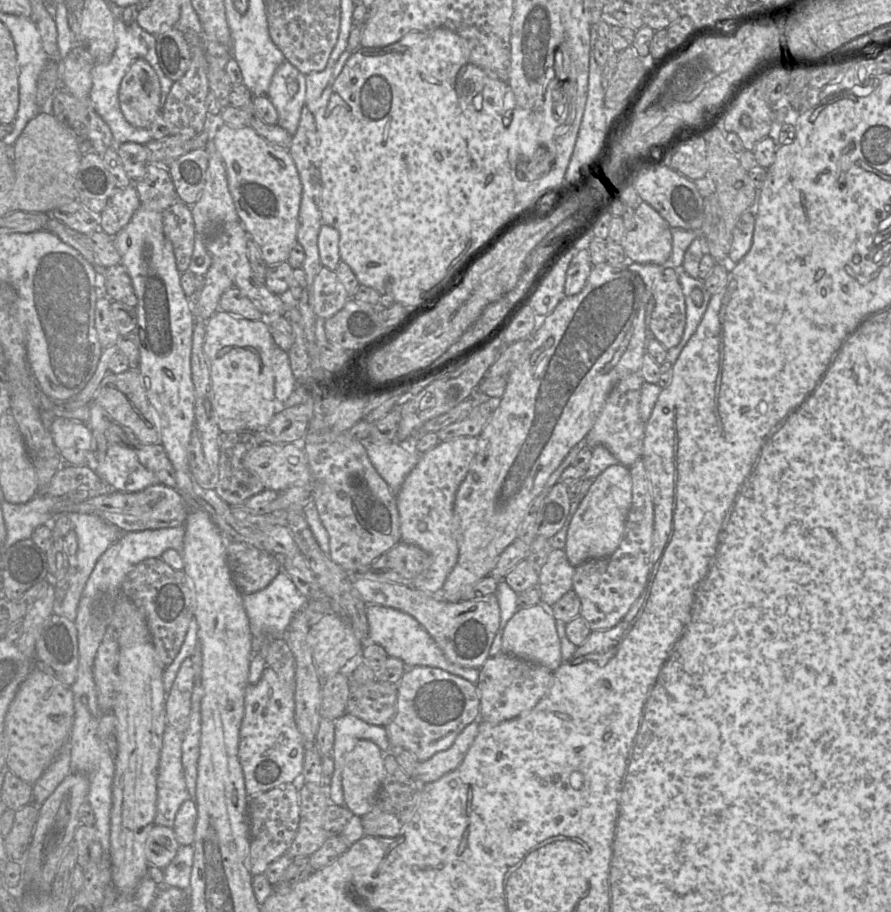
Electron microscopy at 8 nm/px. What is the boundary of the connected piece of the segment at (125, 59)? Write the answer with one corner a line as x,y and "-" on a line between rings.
112,6
115,11
114,35
116,38
116,48
107,63
95,63
91,70
92,88
89,94
90,101
92,102
97,114
107,123
112,135
113,145
116,147
125,142
135,142
145,145
153,140
149,128
138,128
132,126
124,117
120,104
119,104
119,87
121,80
127,73
130,65
138,58
143,58
156,72
160,82
160,113
166,102
167,95
174,83
162,71
157,54
156,54
156,40
155,35
148,33
141,28
136,21
130,24
125,24
120,17
120,9

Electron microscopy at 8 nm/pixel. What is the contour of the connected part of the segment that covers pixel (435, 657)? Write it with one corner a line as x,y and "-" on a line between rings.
368,605
366,616
369,627
369,642
383,647
389,657
401,659
406,667
440,668
470,682
477,683
480,669
465,668
451,663
429,633
409,614
381,605

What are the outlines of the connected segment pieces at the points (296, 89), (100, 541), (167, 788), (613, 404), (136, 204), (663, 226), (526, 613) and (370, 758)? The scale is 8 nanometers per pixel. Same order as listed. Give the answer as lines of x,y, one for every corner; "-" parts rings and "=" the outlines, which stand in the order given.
285,60
272,77
267,97
278,112
278,125
293,136
306,103
306,75
=
66,513
65,515
71,521
72,530
74,530
77,535
78,549
74,557
76,562
76,573
60,603
60,608
62,609
61,616
65,616
75,623
83,591
98,560
103,553
121,537
122,533
128,532
122,532
116,526
106,522
96,515
81,513
=
167,725
158,766
155,825
173,828
178,809
188,799
191,798
182,765
182,736
=
631,373
622,378
610,391
605,404
584,442
590,448
602,445
617,459
618,463
631,467
642,460
646,423
641,419
639,404
644,379
640,373
=
134,184
116,187
99,217
100,228
110,236
117,235
141,207
=
647,202
635,207
633,228
620,242
629,261
663,265
672,250
671,229
664,218
=
537,604
529,608
519,608
505,627
502,652
540,664
555,672
563,660
561,642
556,628
556,619
552,615
552,607
=
359,740
345,756
342,772
345,807
359,817
369,813
385,779
384,753
371,740

